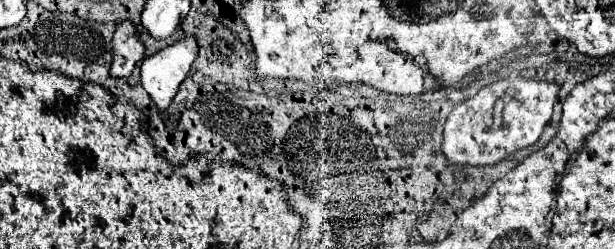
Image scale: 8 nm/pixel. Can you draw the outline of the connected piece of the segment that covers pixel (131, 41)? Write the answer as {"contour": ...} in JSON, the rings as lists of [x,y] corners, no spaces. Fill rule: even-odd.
{"contour":[[[122,22],[116,26],[116,32],[112,36],[112,66],[110,76],[112,78],[126,78],[132,74],[136,62],[144,58],[144,44],[136,38],[136,30],[132,28],[132,22]]]}

